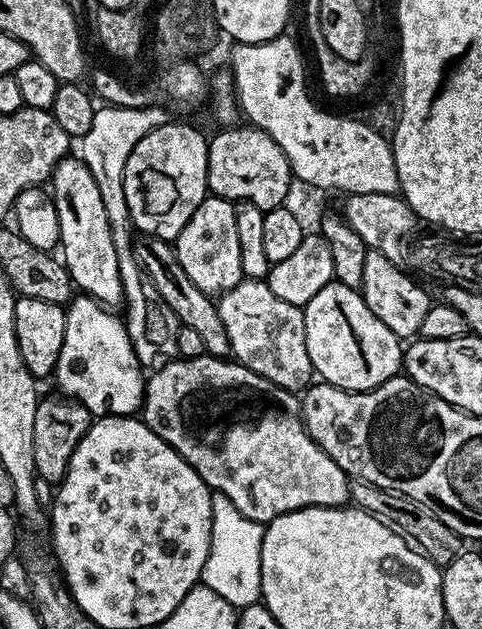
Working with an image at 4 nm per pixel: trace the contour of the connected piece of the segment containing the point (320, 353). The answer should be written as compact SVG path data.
M330 283L322 286L308 304L303 305L304 325L306 326L306 350L310 350L310 362L315 375L323 383L333 384L336 388L345 388L347 392L368 392L384 384L392 376L401 375L402 365L396 360L396 348L402 343L401 337L390 330L366 306L364 297L350 286Z

